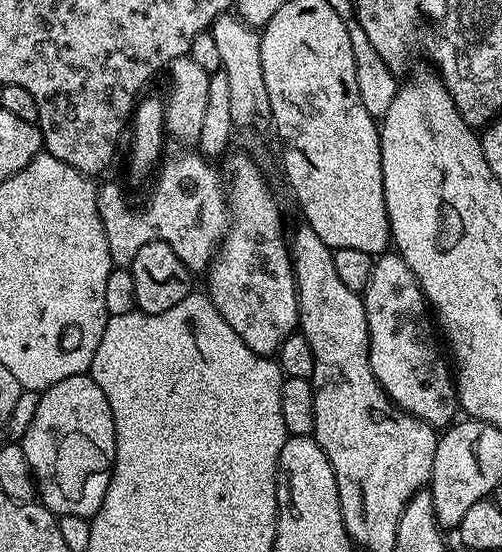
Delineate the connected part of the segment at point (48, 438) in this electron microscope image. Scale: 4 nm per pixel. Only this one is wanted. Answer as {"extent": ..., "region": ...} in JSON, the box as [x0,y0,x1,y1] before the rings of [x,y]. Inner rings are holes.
{"extent":[19,373,115,520],"region":[[[88,373],[67,377],[40,392],[40,396],[35,417],[31,417],[31,425],[27,425],[24,437],[19,440],[37,483],[39,501],[58,517],[70,515],[92,520],[103,505],[115,461],[111,405],[107,405],[103,389],[95,385]]]}

